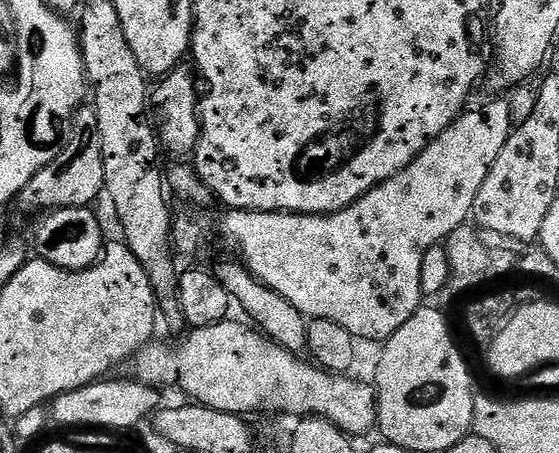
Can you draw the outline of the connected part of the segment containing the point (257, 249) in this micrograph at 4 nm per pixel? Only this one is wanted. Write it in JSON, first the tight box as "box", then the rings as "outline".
{"box":[219,99,512,342],"outline":[[[507,99],[491,101],[488,105],[481,106],[480,109],[468,108],[459,114],[459,118],[442,135],[433,139],[433,143],[429,143],[429,147],[425,147],[425,151],[421,151],[421,155],[417,155],[417,159],[413,159],[413,163],[409,163],[409,167],[405,167],[397,175],[393,175],[393,179],[385,179],[377,187],[373,187],[373,191],[361,195],[361,199],[357,199],[357,203],[353,203],[341,211],[336,213],[289,213],[262,209],[227,209],[224,217],[219,221],[219,229],[223,232],[224,239],[240,253],[236,254],[246,265],[248,271],[261,283],[265,283],[273,291],[277,291],[277,295],[289,299],[289,303],[293,303],[293,307],[297,307],[297,311],[301,311],[309,319],[337,323],[337,327],[345,327],[345,331],[349,331],[352,337],[360,342],[386,342],[387,338],[392,337],[424,304],[425,298],[421,291],[421,262],[425,260],[425,251],[429,251],[429,247],[434,245],[443,245],[449,234],[468,224],[471,208],[477,199],[477,191],[481,191],[481,183],[485,183],[485,175],[489,175],[489,167],[493,167],[493,163],[497,163],[497,155],[501,155],[501,147],[505,147],[512,128],[510,102]]]}

